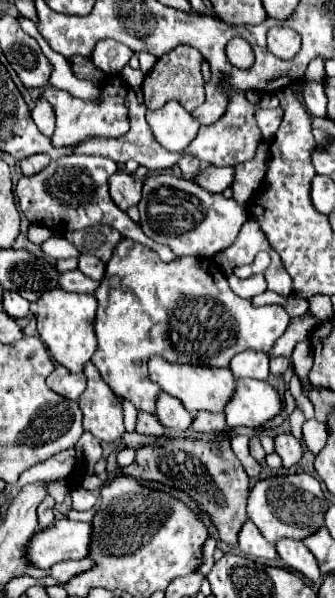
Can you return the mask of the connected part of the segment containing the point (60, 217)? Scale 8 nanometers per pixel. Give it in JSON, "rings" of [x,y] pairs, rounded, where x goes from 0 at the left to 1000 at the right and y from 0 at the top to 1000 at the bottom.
{"rings":[[[191,261],[155,268],[143,281],[131,281],[107,294],[66,294],[48,308],[48,328],[60,334],[60,351],[96,375],[137,378],[161,388],[209,388],[209,385],[251,385],[263,378],[316,375],[346,381],[364,395],[394,398],[430,411],[448,411],[478,425],[484,435],[519,435],[525,428],[507,421],[501,411],[454,405],[424,381],[388,368],[376,355],[364,355],[322,324],[322,298],[352,284],[346,271],[304,261]]]}

